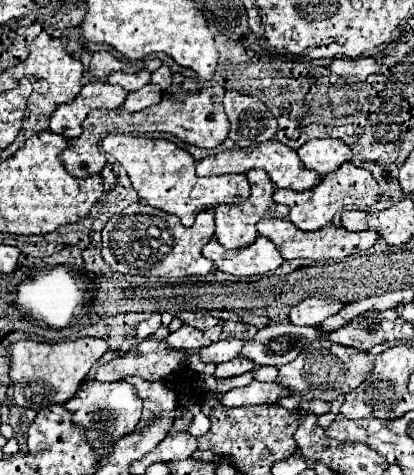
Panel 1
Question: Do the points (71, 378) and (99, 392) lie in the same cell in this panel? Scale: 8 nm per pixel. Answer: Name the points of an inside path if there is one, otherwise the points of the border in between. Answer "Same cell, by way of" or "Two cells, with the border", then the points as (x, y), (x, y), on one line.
Two cells, with the border (64, 406), (80, 391), (85, 381)

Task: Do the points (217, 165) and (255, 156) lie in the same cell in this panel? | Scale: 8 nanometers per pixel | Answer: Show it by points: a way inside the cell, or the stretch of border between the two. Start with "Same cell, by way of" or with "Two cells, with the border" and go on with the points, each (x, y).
Same cell, by way of (236, 161)

